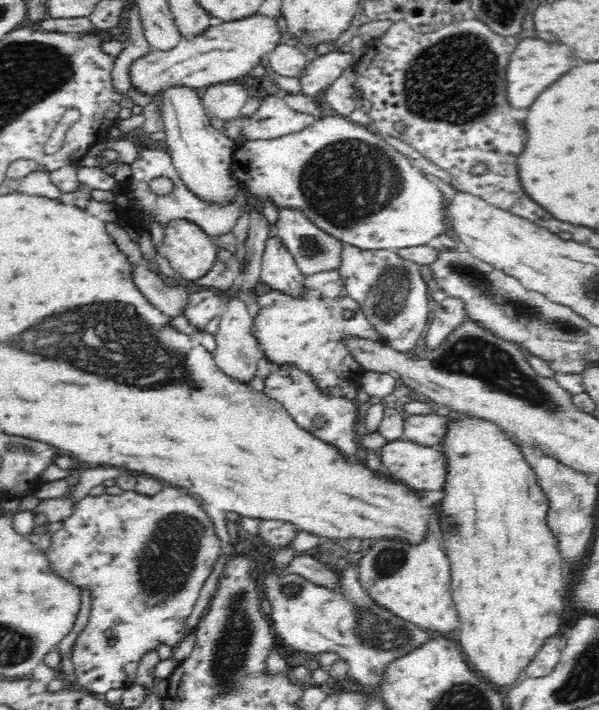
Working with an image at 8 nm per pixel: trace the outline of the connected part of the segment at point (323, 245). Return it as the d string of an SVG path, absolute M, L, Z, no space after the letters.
M292 206L279 208L276 234L282 238L284 245L294 255L302 274L320 272L322 269L339 268L344 243L318 227L302 210Z

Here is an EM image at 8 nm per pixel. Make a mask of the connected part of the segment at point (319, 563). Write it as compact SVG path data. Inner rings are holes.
M312 553L295 554L290 564L286 566L285 572L298 574L319 585L326 585L326 587L338 587L338 574L326 567L325 560Z

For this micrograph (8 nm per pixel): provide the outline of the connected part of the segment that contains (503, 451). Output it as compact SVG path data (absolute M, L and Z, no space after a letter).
M458 414L454 426L440 446L447 454L448 482L439 524L457 524L454 527L440 525L440 530L462 532L462 536L444 536L446 548L450 548L452 562L452 596L460 616L458 640L470 668L478 668L480 678L508 686L516 684L522 672L537 658L548 638L559 635L566 616L568 584L564 580L562 558L558 556L555 536L546 524L547 500L539 488L533 470L527 466L519 445L493 422L477 420Z

